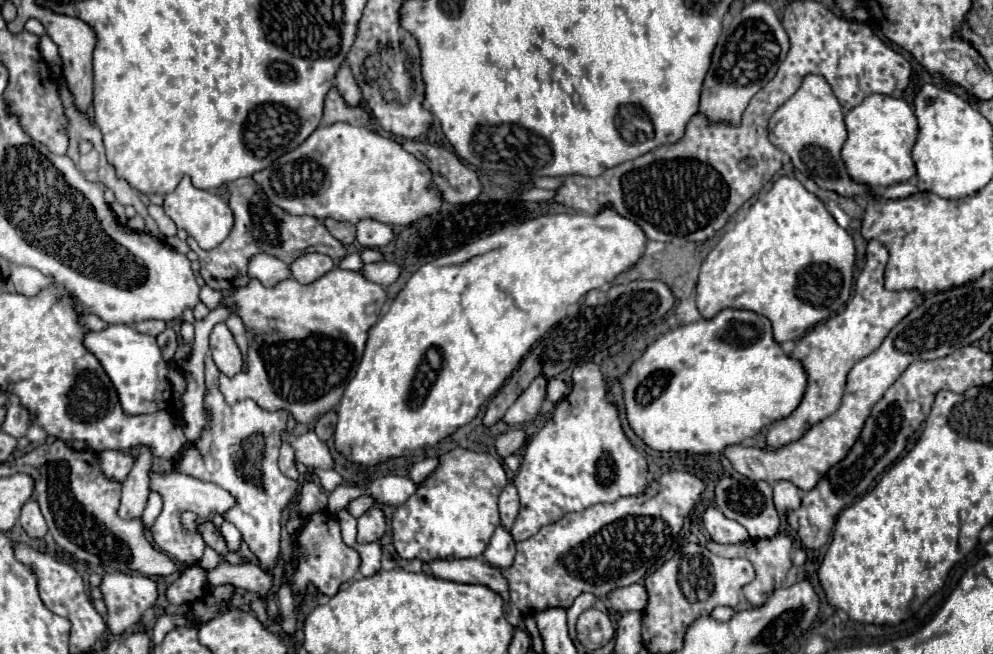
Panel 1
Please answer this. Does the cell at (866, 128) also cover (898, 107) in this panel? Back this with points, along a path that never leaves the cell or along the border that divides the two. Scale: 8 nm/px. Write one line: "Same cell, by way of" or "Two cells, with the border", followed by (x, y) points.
Same cell, by way of (875, 124)

